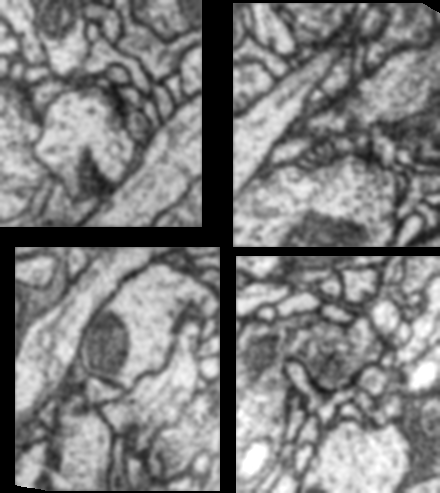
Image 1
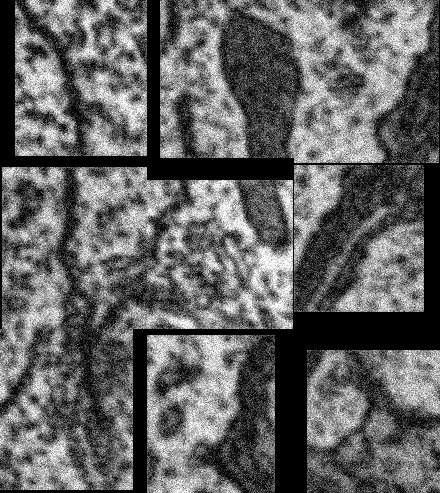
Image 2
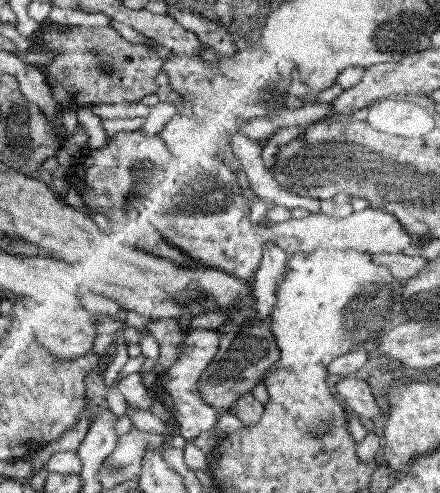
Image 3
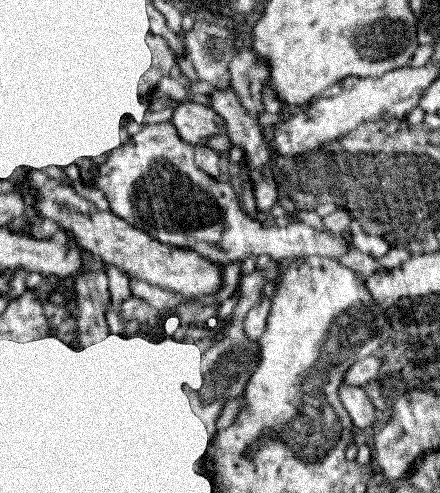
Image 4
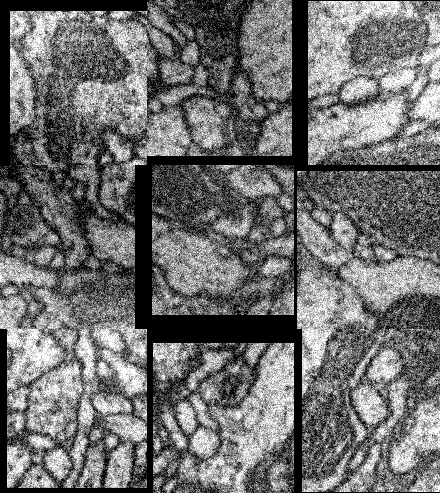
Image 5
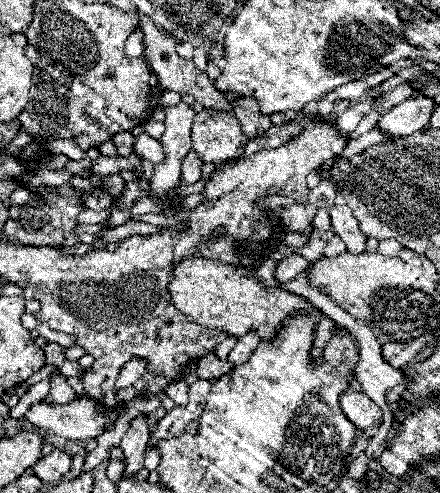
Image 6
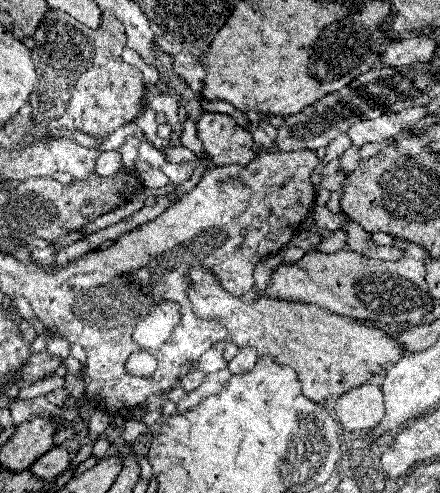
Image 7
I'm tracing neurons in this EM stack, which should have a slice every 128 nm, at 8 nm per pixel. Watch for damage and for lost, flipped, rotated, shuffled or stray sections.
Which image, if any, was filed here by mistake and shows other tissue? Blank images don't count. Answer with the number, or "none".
2

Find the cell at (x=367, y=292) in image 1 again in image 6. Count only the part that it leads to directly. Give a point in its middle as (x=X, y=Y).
(x=218, y=138)

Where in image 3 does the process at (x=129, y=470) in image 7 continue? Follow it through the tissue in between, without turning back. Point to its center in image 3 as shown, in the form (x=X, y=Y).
(x=135, y=392)

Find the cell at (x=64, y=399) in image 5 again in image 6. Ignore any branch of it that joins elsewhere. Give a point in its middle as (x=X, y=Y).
(x=61, y=392)

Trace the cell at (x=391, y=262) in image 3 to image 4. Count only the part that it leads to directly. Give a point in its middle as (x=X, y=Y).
(x=363, y=265)

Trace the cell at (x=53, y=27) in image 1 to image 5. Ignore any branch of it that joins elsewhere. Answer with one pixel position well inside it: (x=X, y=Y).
(x=120, y=471)

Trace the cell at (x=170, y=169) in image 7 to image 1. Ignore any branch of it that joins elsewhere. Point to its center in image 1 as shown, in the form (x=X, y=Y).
(x=331, y=287)

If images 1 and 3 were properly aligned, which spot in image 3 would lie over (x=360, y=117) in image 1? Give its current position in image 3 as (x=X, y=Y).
(x=33, y=214)

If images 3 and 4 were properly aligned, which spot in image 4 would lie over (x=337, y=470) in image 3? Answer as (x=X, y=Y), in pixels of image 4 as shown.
(x=329, y=479)

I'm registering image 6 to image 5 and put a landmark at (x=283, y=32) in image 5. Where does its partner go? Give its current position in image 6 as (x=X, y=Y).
(x=284, y=40)

